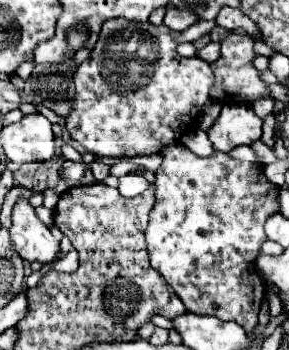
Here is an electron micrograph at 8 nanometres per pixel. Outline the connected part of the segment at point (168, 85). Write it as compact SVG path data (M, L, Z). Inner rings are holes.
M111 19L103 25L99 41L95 43L91 57L79 65L75 73L75 101L73 111L65 123L69 135L91 151L95 157L135 157L135 155L153 155L159 151L159 145L177 141L187 129L191 129L201 107L209 101L209 89L213 87L213 71L207 61L197 57L185 59L175 53L175 47L181 39L201 39L209 35L215 21L197 21L185 31L173 31L165 25L137 23Z

